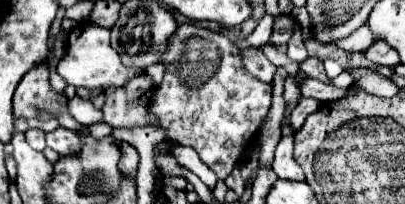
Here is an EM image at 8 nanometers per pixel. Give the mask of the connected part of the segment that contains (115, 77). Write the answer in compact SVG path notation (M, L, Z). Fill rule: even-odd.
M81 22L69 32L67 50L65 50L65 56L57 64L57 72L67 84L71 84L75 88L83 86L83 88L89 88L89 90L121 88L131 78L143 74L143 70L139 70L139 68L123 66L119 54L109 44L109 30L101 28L101 26L95 26L93 22Z

